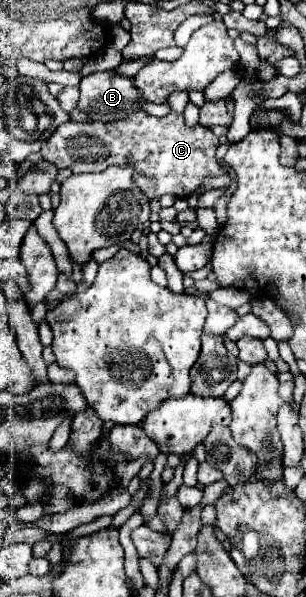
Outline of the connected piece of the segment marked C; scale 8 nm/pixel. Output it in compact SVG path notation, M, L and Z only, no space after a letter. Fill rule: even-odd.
M135 112L133 116L117 122L67 122L61 124L49 140L43 142L41 156L59 168L69 168L73 174L101 172L111 164L131 162L135 168L135 182L149 194L149 200L163 194L189 196L207 176L221 176L223 170L215 160L219 146L217 136L203 128L187 128L183 114L171 112L163 118ZM129 156L129 160L127 160Z

